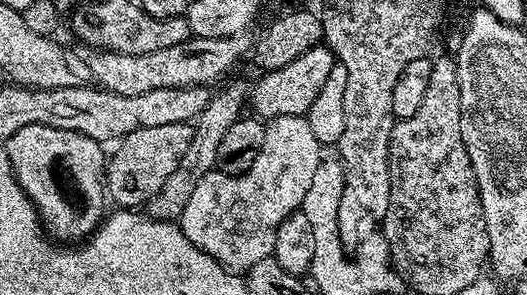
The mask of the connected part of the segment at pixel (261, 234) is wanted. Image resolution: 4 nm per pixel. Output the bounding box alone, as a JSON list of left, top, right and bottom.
[179,115,323,272]

